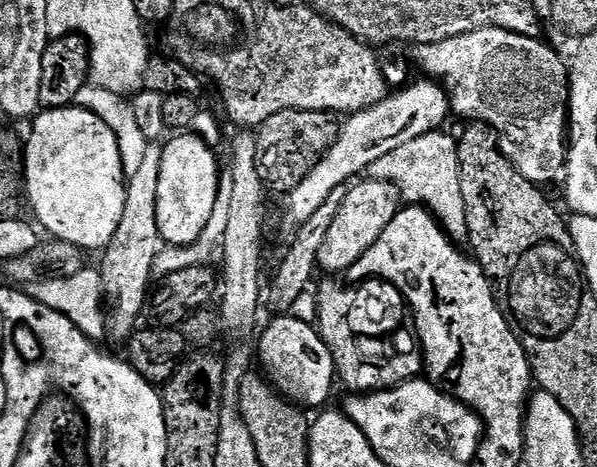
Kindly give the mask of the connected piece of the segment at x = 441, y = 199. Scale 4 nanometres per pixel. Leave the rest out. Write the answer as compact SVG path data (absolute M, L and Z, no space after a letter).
M443 130L431 131L422 137L414 137L414 141L406 141L406 145L394 149L394 153L378 157L378 161L372 163L370 175L373 179L391 183L405 204L427 207L452 242L460 245L468 238L468 225L466 201L462 201L462 177L456 148L458 139L455 134L444 134Z

